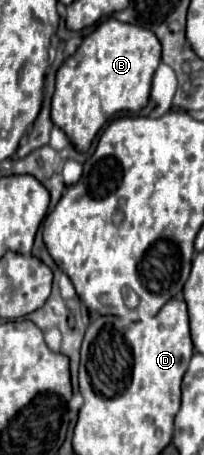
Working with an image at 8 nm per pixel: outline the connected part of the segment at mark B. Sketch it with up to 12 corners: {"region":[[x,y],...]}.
{"region":[[105,19],[57,71],[53,123],[79,151],[149,103],[161,43]]}

